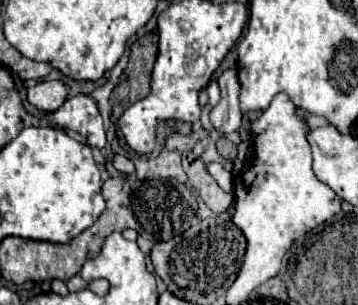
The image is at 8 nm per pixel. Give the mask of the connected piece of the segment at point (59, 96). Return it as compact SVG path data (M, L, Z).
M41 80L39 84L27 90L27 100L41 112L57 110L67 98L69 86L61 80Z

